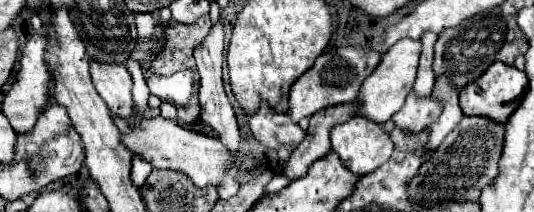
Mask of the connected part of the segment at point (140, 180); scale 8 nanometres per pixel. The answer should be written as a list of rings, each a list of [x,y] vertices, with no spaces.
[[[133,157],[133,167],[131,167],[131,181],[133,181],[133,185],[135,187],[143,187],[143,183],[145,183],[145,179],[149,177],[149,173],[151,173],[151,163],[147,163],[147,161],[143,161],[141,157]]]

